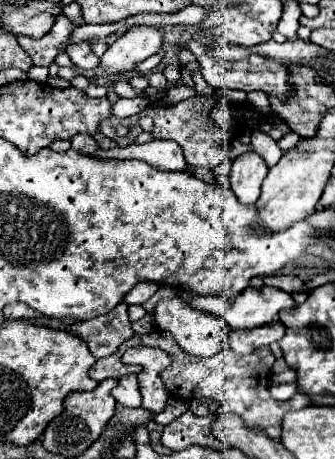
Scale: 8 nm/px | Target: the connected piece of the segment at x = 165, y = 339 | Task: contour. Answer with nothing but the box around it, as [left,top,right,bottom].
[90,329,310,439]

